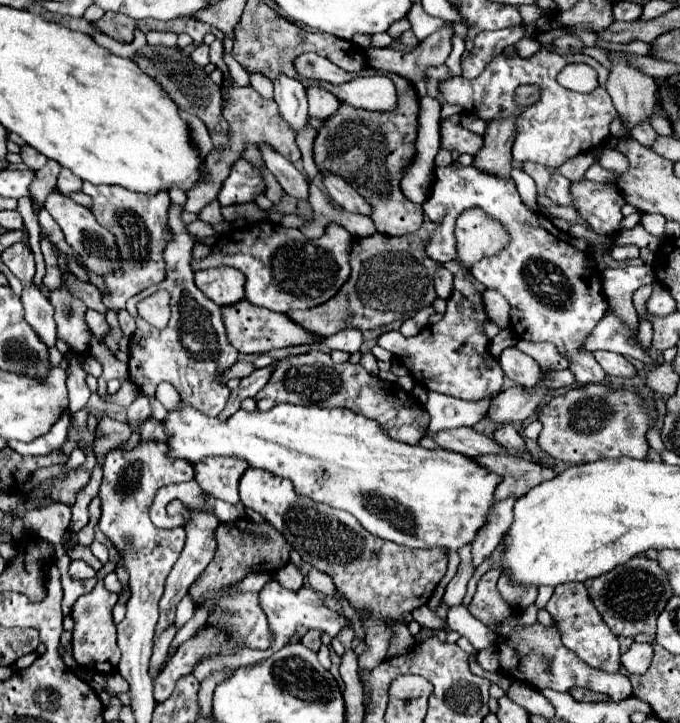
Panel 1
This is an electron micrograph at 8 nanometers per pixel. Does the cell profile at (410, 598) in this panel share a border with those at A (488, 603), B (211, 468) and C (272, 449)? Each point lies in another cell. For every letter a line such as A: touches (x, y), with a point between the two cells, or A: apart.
A: apart
B: touches (238, 483)
C: touches (345, 511)

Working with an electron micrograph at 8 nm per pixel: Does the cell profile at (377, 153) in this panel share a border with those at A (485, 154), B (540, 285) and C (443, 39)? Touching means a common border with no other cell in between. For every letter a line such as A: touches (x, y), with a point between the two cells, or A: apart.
A: apart
B: touches (423, 210)
C: touches (400, 76)

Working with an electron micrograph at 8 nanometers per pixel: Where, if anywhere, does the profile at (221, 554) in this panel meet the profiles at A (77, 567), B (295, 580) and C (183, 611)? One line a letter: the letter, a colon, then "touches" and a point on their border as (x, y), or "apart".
A: apart
B: touches (280, 569)
C: touches (191, 598)

